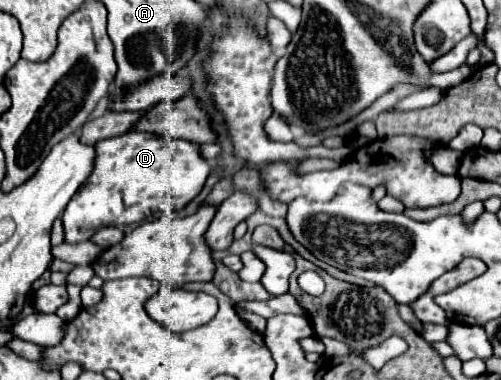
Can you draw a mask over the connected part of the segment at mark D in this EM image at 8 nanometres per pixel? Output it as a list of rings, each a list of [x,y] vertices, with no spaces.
[[[134,133],[96,143],[94,169],[82,189],[70,199],[62,213],[66,243],[86,241],[98,227],[122,227],[140,223],[162,211],[162,205],[184,209],[204,187],[210,165],[200,157],[198,145],[182,139],[164,141],[162,135]]]

